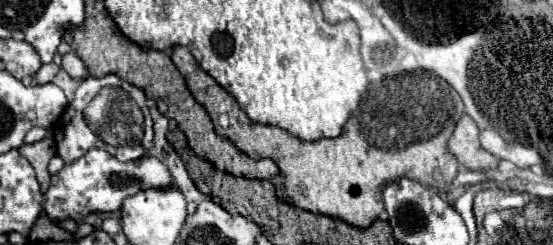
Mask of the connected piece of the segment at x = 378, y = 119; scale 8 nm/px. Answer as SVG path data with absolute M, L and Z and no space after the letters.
M174 46L172 48L172 62L178 68L178 72L184 76L184 80L188 84L188 90L192 92L196 102L202 104L206 108L206 112L210 114L214 130L216 130L218 136L228 138L240 152L248 154L250 158L270 158L278 164L280 174L274 178L276 194L278 194L280 200L284 200L284 202L288 202L296 208L308 210L312 214L324 214L324 216L340 218L346 224L356 226L356 228L368 228L384 212L382 190L398 178L412 178L412 180L418 180L418 182L430 186L432 192L436 192L452 208L454 208L454 202L470 186L475 186L476 191L498 189L499 186L500 189L506 189L506 182L497 183L495 174L499 174L498 172L501 172L502 168L511 168L512 162L510 160L502 160L502 158L494 156L498 160L496 168L470 170L464 164L460 164L448 152L448 138L450 138L456 122L464 114L464 104L462 104L460 96L456 94L456 90L450 88L442 78L438 78L432 72L416 70L416 72L398 74L398 76L384 76L382 80L378 80L378 84L370 84L370 88L364 94L358 110L346 122L346 126L344 126L344 130L338 138L322 138L322 140L316 140L316 142L304 142L304 140L288 134L282 128L252 122L246 116L246 112L242 112L238 102L210 74L206 74L194 62L188 48Z

